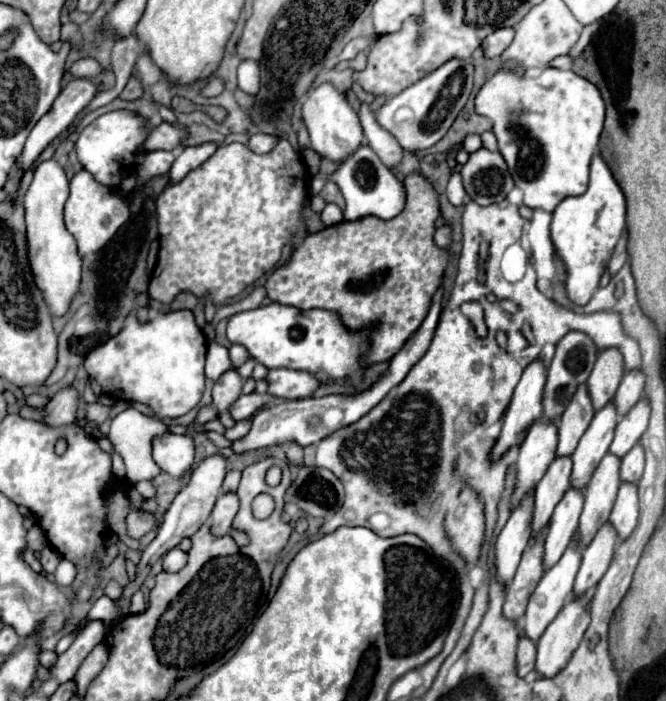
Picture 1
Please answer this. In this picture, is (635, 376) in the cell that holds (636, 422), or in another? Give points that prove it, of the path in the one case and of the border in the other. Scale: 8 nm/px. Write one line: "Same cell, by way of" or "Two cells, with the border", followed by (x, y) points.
Two cells, with the border (619, 419), (622, 419), (643, 397)

